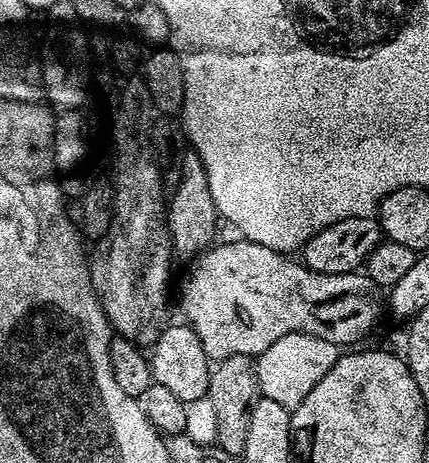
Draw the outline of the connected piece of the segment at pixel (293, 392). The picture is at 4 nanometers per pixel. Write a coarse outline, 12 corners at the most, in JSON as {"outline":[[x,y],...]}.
{"outline":[[283,335],[255,358],[261,397],[295,410],[338,346]]}

